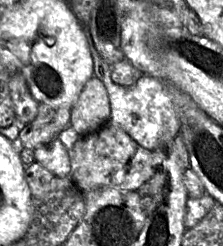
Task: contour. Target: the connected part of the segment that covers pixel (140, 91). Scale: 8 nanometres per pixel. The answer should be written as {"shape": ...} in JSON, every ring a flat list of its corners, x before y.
{"shape":[[89,26,83,27,88,47,93,59,94,76,105,86,110,101,109,121,119,125,140,146,148,150,160,149,162,145,170,144,179,134,179,120,173,107,173,88,163,81,142,75,134,85,123,87,113,82,110,65,95,48]]}

